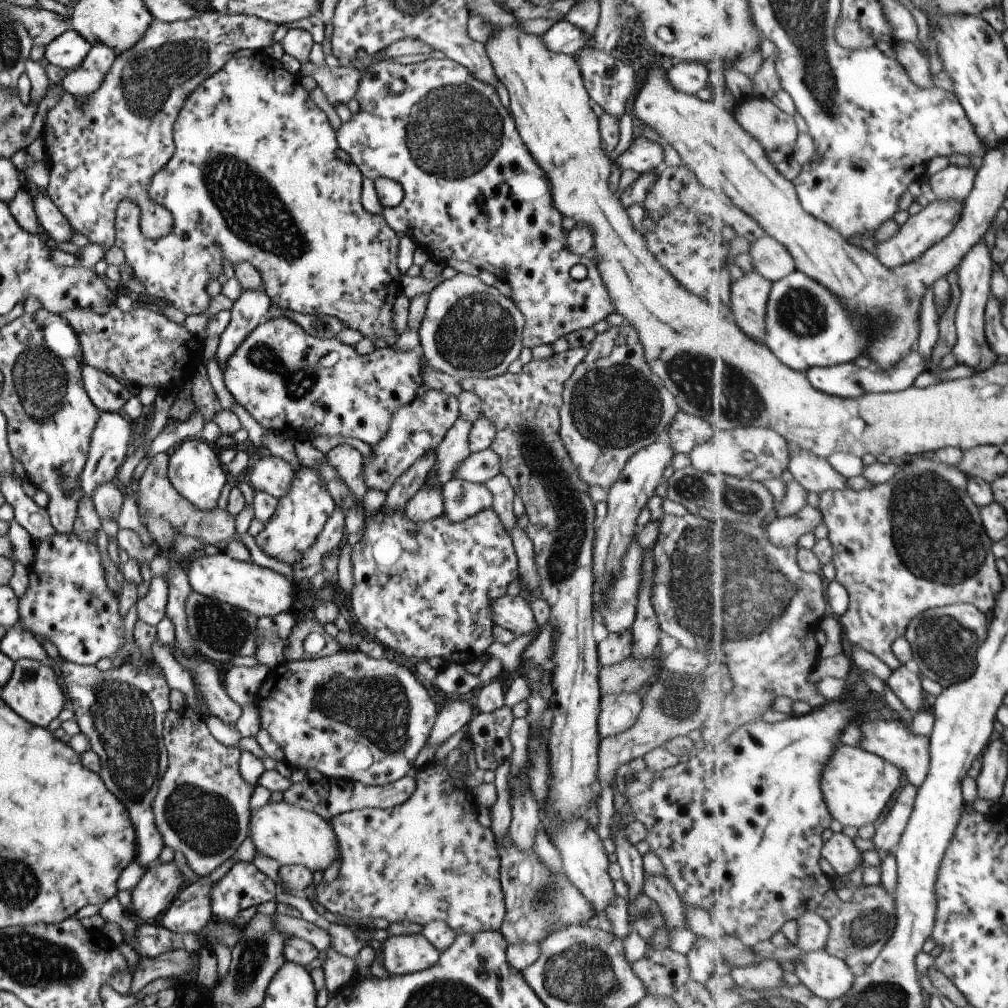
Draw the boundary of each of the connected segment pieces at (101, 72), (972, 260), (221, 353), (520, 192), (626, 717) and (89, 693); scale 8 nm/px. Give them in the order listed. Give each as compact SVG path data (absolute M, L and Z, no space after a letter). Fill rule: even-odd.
M97 43L90 50L81 68L64 76L61 86L78 101L85 103L95 93L112 67L117 51L103 43Z
M986 240L978 242L974 248L968 252L959 268L959 279L963 290L960 310L958 310L957 326L959 341L955 346L954 354L960 364L970 366L976 373L982 374L997 365L996 360L1000 354L994 352L988 344L986 338L986 306L992 294L992 276L997 266L994 260L993 251Z
M243 289L241 296L234 301L231 320L220 336L216 360L228 361L243 344L248 334L268 318L271 301L264 289Z
M430 59L406 66L397 64L395 61L381 61L372 64L363 73L355 98L360 103L360 112L353 114L349 122L337 127L335 132L337 144L340 149L348 152L352 163L360 170L363 178L369 178L375 182L378 178L385 177L400 184L403 189L403 200L395 208L384 209L382 216L387 224L397 234L401 233L403 236L413 238L416 247L433 249L437 255L437 261L446 261L453 258L469 262L476 265L476 267L478 266L481 271L493 273L498 280L508 283L513 291L512 297L516 301L515 306L525 319L523 347L532 350L534 347L543 344L552 345L556 340L570 335L572 332L593 327L594 324L601 322L603 319L605 320L611 313L614 313L611 299L605 285L602 283L594 260L591 260L590 256L572 255L565 248L567 232L565 233L562 229L563 217L555 208L555 202L551 196L551 185L548 183L545 173L532 159L530 152L519 138L515 121L512 120L509 110L502 106L494 85L481 82L464 66L449 59ZM578 264L584 265L588 271L588 276L584 280L574 280L570 276L570 270Z
M627 691L603 696L597 721L599 738L614 737L629 730L638 719L642 706L638 692Z
M140 620L136 622L134 640L143 652L144 669L122 664L119 668L101 672L95 665L78 665L64 660L60 665L74 720L90 740L91 750L99 757L100 779L129 815L135 831L137 854L134 861L140 867L154 864L165 847L155 826L152 802L168 767L163 723L171 710L171 689L152 657L151 645L156 639L155 627Z

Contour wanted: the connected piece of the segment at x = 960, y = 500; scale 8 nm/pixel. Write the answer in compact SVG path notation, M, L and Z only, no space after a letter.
M920 455L911 463L903 461L902 472L890 480L890 482L875 485L872 488L862 489L861 491L854 489L829 490L821 494L822 512L825 516L825 524L829 529L828 538L834 543L836 556L834 556L835 568L837 570L836 578L848 588L851 594L850 610L845 615L840 616L840 620L845 628L845 638L849 654L851 654L851 646L862 646L866 650L875 654L882 661L887 663L889 668L894 672L898 668L902 668L900 658L894 654L894 642L900 637L906 637L910 628L910 624L917 619L923 612L932 608L946 607L958 603L976 604L982 612L990 614L995 612L998 604L998 596L1001 596L1002 590L1005 588L1006 578L1000 572L998 561L999 558L994 552L995 541L989 534L989 530L984 524L981 507L974 502L973 496L969 492L970 476L966 472L962 472L959 466L949 465L940 462L934 455Z

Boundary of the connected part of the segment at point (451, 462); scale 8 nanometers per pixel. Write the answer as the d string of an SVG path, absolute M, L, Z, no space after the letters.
M461 417L447 431L440 447L435 451L436 462L434 469L438 470L438 480L442 486L453 479L453 473L459 463L469 458L472 452L469 450L469 433L473 424Z

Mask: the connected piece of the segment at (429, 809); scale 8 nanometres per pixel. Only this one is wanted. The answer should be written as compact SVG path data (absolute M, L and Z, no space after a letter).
M429 763L429 765L413 771L412 774L417 780L416 791L406 802L399 806L388 809L357 809L356 811L343 813L332 818L330 826L335 833L335 838L340 848L342 866L340 866L340 874L338 874L336 880L332 880L332 882L322 880L316 887L320 910L328 910L331 913L338 914L340 917L371 918L371 920L382 918L382 920L386 920L390 924L410 922L424 926L431 921L443 921L445 924L448 924L451 930L454 930L456 935L501 930L500 926L503 924L505 918L505 901L499 880L500 862L495 844L495 835L490 829L484 828L484 826L478 823L476 805L472 799L470 790L466 787L459 789L452 784L452 779L456 775L450 770L450 763L447 765L441 767L435 763Z

